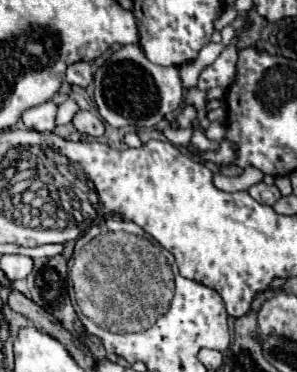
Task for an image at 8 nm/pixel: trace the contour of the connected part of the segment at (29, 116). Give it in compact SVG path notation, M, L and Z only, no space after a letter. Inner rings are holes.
M52 100L34 106L22 114L22 122L26 128L38 130L38 132L52 132L56 128L56 104Z

